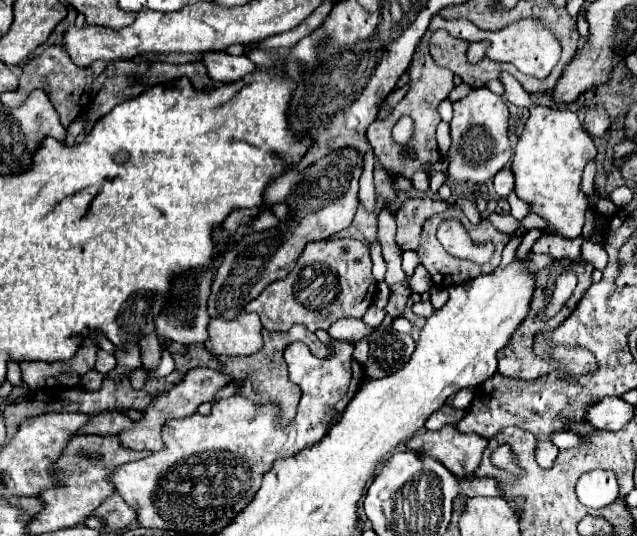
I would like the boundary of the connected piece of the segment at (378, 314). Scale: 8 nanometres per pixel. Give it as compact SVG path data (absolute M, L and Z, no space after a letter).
M371 304L362 317L365 324L372 328L377 328L386 316L385 310L377 308L374 304Z

